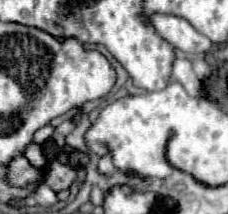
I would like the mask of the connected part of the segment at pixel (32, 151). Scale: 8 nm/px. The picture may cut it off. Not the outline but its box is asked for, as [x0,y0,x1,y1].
[26,143,46,169]

